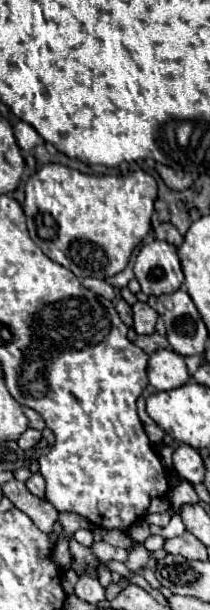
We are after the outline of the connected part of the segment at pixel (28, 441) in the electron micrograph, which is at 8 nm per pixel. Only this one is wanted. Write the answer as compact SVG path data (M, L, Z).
M26 429L26 433L22 433L22 437L16 441L24 451L28 451L28 449L32 449L32 447L36 447L38 443L40 443L40 439L42 439L42 433L40 431L36 431L36 429Z

